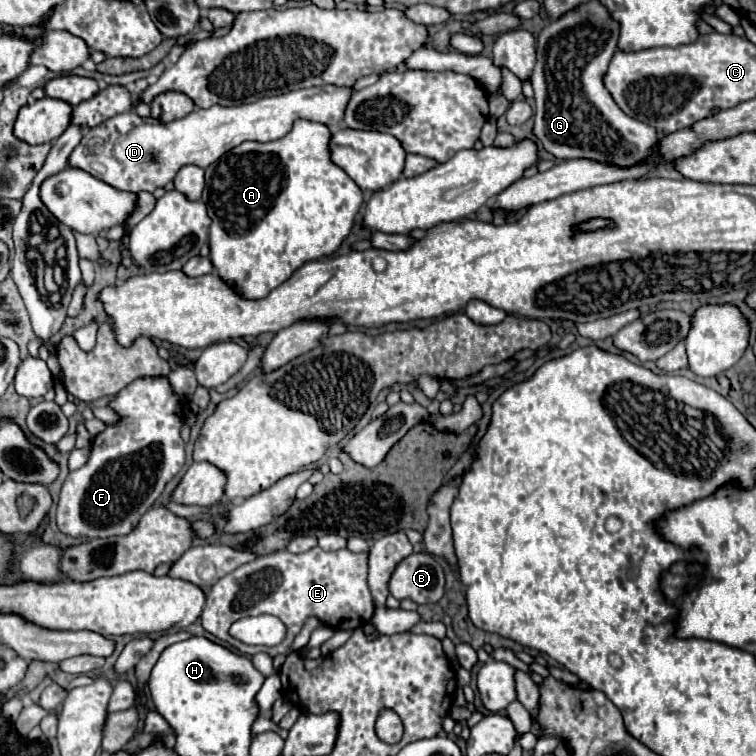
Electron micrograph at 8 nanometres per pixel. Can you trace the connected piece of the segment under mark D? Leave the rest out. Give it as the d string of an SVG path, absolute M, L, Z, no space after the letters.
M317 86L279 96L265 96L253 104L231 108L195 108L185 118L173 120L169 124L153 118L139 118L131 110L117 114L95 128L89 128L79 146L69 156L69 166L85 170L117 190L153 192L155 188L171 182L181 166L195 164L207 168L241 142L273 142L283 138L293 128L295 118L321 122L331 128L343 122L345 106L349 104L351 94L353 88L349 86Z

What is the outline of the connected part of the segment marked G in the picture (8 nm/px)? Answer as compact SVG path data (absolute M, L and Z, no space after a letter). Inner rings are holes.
M587 2L579 8L575 8L573 12L565 14L563 18L559 18L557 22L549 22L543 32L539 34L537 38L537 64L535 64L535 70L533 70L533 76L531 76L531 84L533 84L533 90L535 90L535 116L533 116L533 134L537 138L537 142L541 144L541 148L545 152L549 152L553 158L557 160L575 160L575 158L587 158L587 160L597 160L597 162L605 162L605 164L613 164L613 166L619 166L619 168L631 168L631 166L637 166L637 164L651 164L651 166L659 166L663 156L659 154L659 142L663 138L663 132L659 132L657 128L645 124L645 122L637 122L635 118L629 118L617 104L615 100L611 98L611 94L607 92L607 88L603 86L603 74L607 70L607 64L613 56L613 52L617 50L617 38L619 38L619 24L611 18L611 14L607 12L607 8L599 2Z

